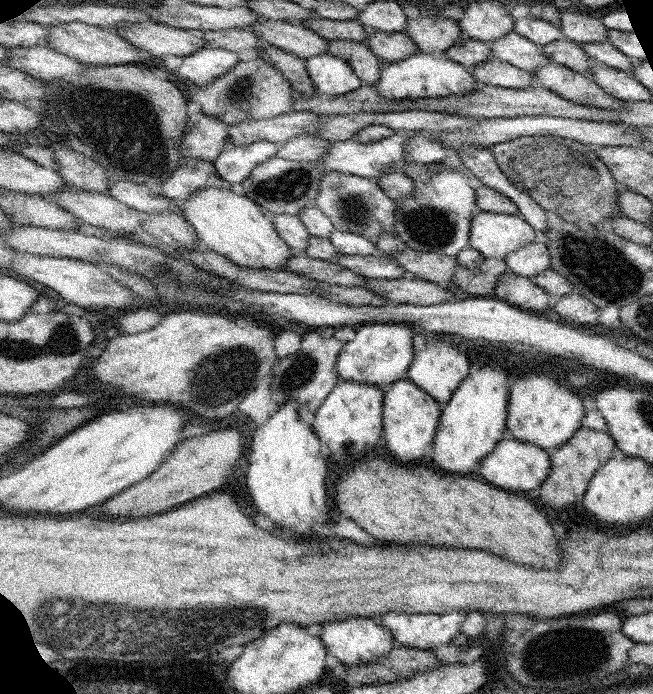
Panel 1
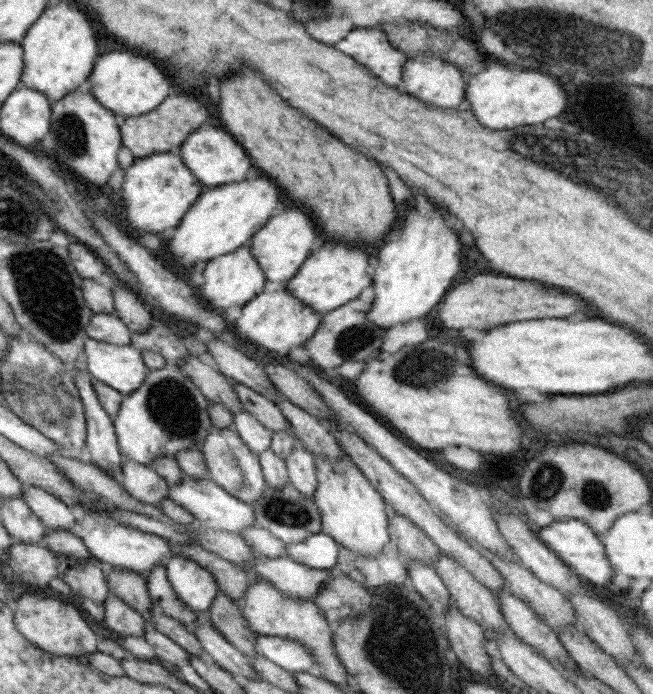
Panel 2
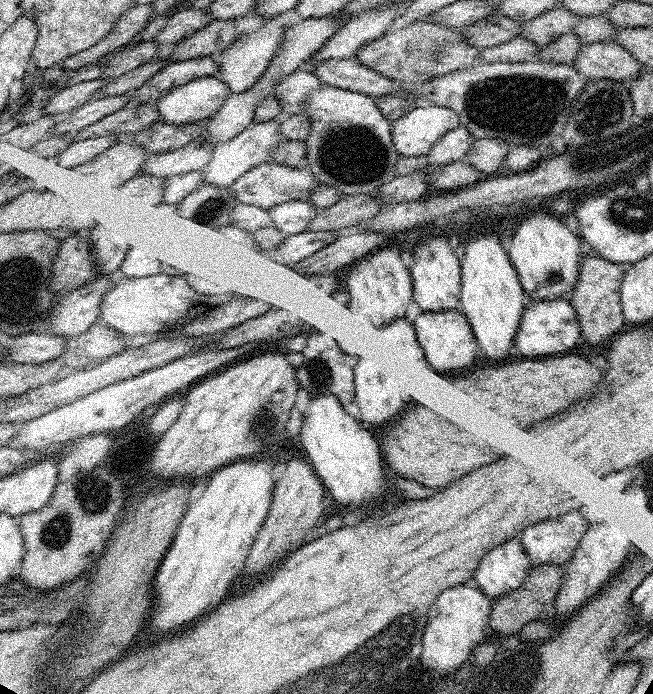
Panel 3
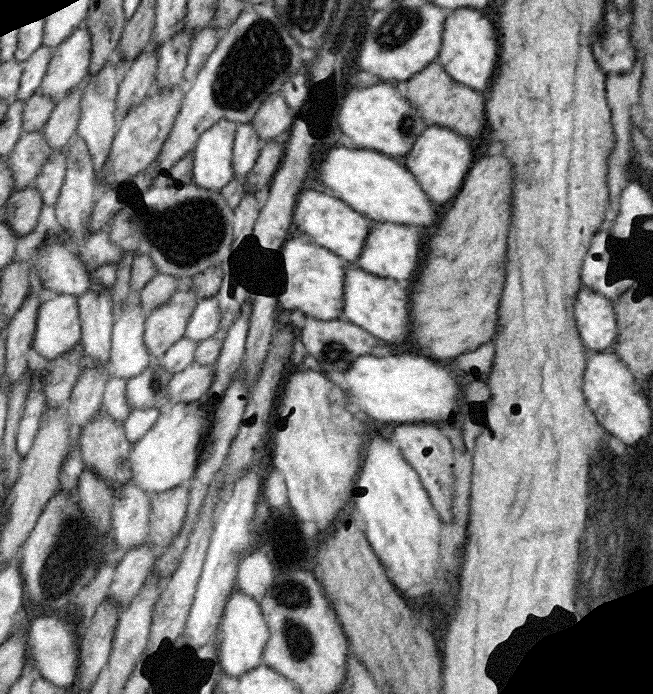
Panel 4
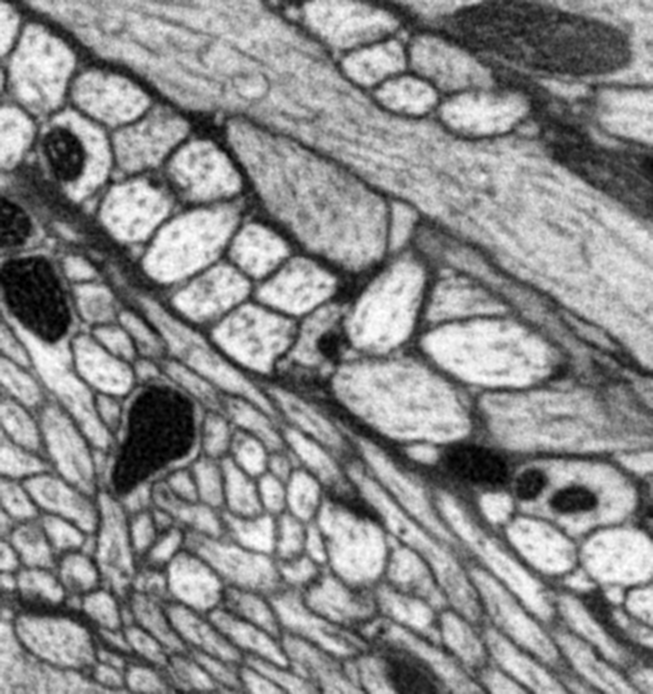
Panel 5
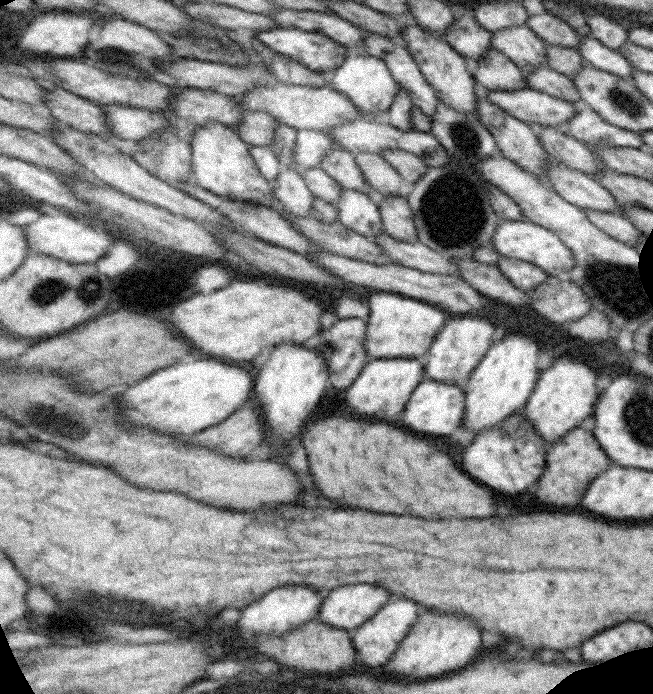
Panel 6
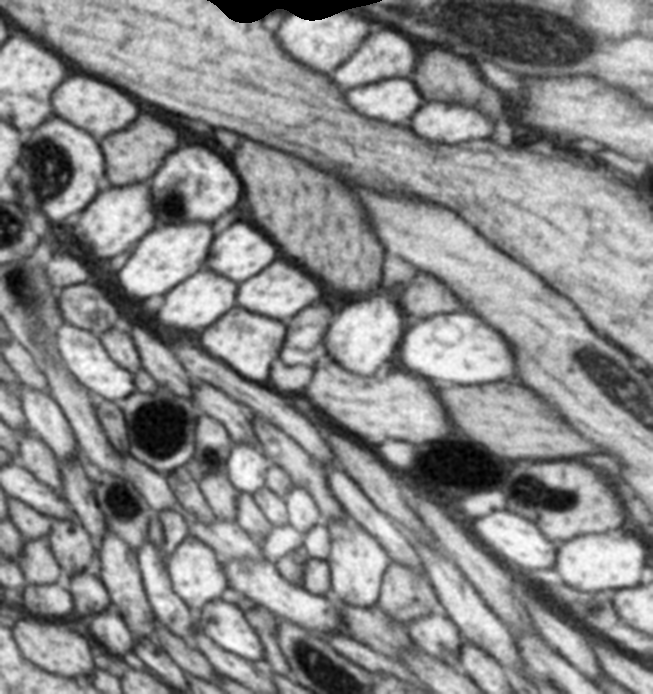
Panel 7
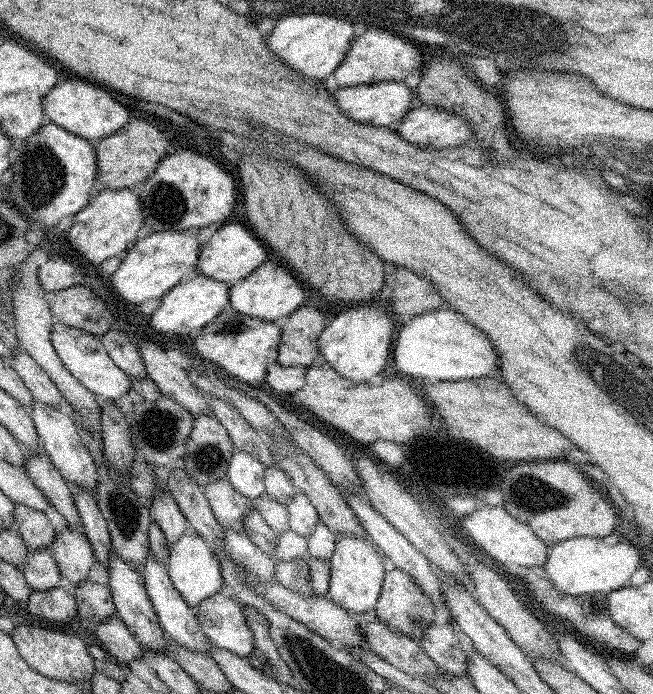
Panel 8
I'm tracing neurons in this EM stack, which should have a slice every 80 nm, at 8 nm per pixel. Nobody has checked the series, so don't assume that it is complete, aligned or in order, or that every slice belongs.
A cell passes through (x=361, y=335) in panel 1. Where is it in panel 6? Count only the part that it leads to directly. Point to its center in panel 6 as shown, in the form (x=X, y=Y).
(x=398, y=325)

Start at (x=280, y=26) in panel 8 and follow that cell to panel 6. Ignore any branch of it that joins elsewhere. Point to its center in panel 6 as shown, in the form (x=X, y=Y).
(x=437, y=643)

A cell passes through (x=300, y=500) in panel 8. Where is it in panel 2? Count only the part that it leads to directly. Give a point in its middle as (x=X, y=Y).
(x=302, y=474)

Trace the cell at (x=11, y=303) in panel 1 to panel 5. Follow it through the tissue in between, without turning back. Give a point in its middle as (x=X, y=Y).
(x=543, y=547)

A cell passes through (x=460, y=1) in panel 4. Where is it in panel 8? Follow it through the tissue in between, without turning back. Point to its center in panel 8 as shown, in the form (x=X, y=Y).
(x=13, y=88)

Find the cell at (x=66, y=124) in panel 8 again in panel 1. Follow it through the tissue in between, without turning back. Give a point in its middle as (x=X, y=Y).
(x=624, y=491)

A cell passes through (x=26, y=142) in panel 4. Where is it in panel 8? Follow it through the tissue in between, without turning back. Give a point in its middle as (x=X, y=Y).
(x=42, y=573)

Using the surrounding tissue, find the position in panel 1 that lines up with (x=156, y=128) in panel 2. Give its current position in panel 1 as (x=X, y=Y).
(x=581, y=457)

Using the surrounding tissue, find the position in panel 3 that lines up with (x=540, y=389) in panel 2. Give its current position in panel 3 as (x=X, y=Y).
(x=182, y=526)

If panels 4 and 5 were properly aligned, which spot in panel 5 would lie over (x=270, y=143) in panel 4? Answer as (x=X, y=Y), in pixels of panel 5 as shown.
(x=118, y=312)

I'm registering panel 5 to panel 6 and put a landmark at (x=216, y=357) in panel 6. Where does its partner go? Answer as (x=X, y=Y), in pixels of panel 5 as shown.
(x=433, y=378)

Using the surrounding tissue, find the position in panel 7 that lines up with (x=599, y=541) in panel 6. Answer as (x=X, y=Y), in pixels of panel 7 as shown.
(x=143, y=67)

